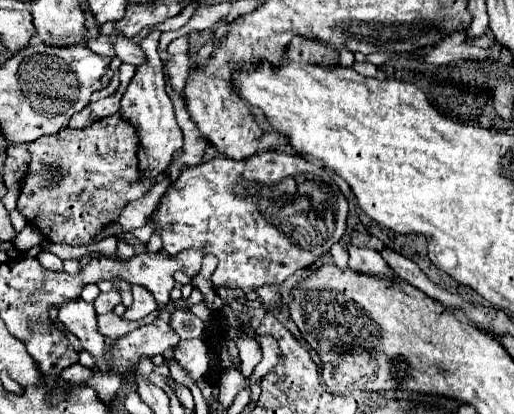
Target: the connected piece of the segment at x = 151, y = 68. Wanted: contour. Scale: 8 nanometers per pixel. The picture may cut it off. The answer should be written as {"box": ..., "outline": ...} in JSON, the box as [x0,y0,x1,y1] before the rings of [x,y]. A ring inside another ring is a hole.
{"box":[119,31,183,175],"outline":[[[151,31],[147,37],[141,39],[139,47],[145,53],[145,63],[137,65],[135,77],[131,79],[127,91],[121,97],[121,111],[119,111],[121,117],[137,129],[141,149],[147,155],[151,155],[147,157],[145,165],[141,165],[145,175],[157,175],[165,171],[173,159],[173,153],[183,147],[183,133],[175,121],[175,109],[173,109],[171,97],[165,91],[167,77],[163,71],[163,61],[159,57],[159,37],[161,37],[161,31]]]}

